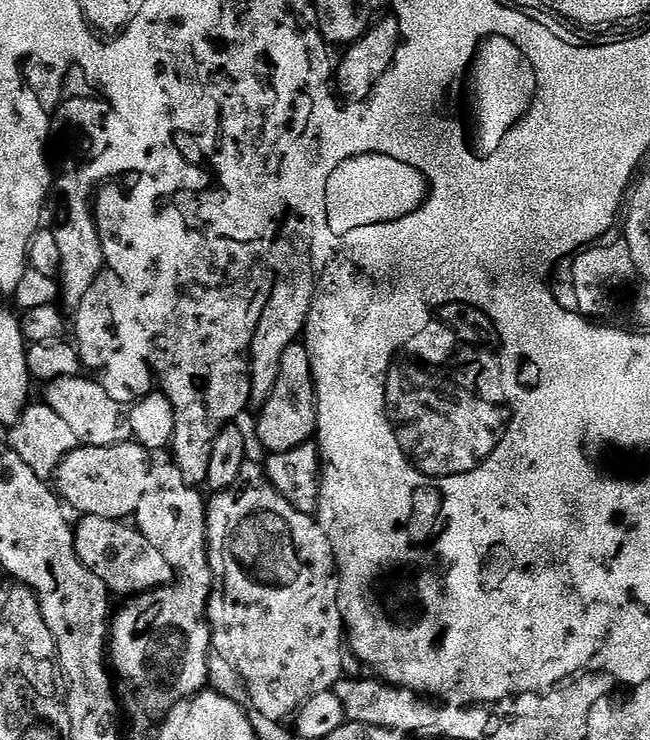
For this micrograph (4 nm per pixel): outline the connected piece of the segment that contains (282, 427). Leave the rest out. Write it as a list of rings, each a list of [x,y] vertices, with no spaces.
[[[303,343],[292,344],[282,358],[278,382],[256,420],[256,436],[265,453],[285,452],[309,443],[316,434],[316,383],[310,366],[310,354]]]

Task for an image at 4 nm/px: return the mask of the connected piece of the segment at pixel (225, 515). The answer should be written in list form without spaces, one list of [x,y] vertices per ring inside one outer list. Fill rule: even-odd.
[[[245,462],[242,466],[242,474],[238,474],[238,482],[234,482],[234,486],[227,492],[215,493],[211,497],[213,500],[209,499],[206,504],[208,509],[208,568],[212,572],[212,597],[208,600],[208,628],[212,632],[212,652],[221,655],[223,661],[227,661],[231,669],[236,670],[239,678],[245,683],[246,690],[249,691],[249,700],[252,703],[251,711],[264,715],[268,720],[284,722],[287,721],[287,716],[295,717],[301,706],[311,696],[333,691],[336,683],[345,675],[346,629],[340,613],[340,578],[336,567],[336,555],[332,552],[332,543],[328,541],[328,535],[324,533],[323,524],[315,515],[307,516],[294,510],[294,506],[290,506],[290,502],[286,502],[286,498],[282,498],[282,494],[278,494],[278,490],[272,488],[265,465],[252,463]],[[246,514],[248,514],[248,530],[254,528],[254,532],[248,532],[248,544],[240,544],[240,540],[232,536],[240,520],[244,520]]]

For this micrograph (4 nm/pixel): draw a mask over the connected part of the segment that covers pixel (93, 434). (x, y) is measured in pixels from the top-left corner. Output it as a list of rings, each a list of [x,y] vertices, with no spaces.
[[[83,375],[74,378],[58,378],[47,381],[48,388],[42,396],[43,403],[49,404],[58,414],[58,418],[74,430],[74,434],[80,439],[81,445],[89,448],[105,448],[115,444],[123,444],[133,439],[129,417],[122,414],[122,405],[115,400],[113,393],[108,392],[103,383],[95,384],[92,380],[84,380]]]

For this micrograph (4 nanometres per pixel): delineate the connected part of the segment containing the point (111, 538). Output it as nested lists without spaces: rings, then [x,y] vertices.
[[[81,515],[77,520],[80,521],[74,524],[74,546],[78,550],[78,558],[90,574],[98,574],[98,578],[102,578],[113,597],[135,598],[141,592],[152,592],[172,583],[174,569],[158,550],[154,550],[154,546],[150,546],[150,542],[146,542],[139,528],[124,520],[101,516]]]

